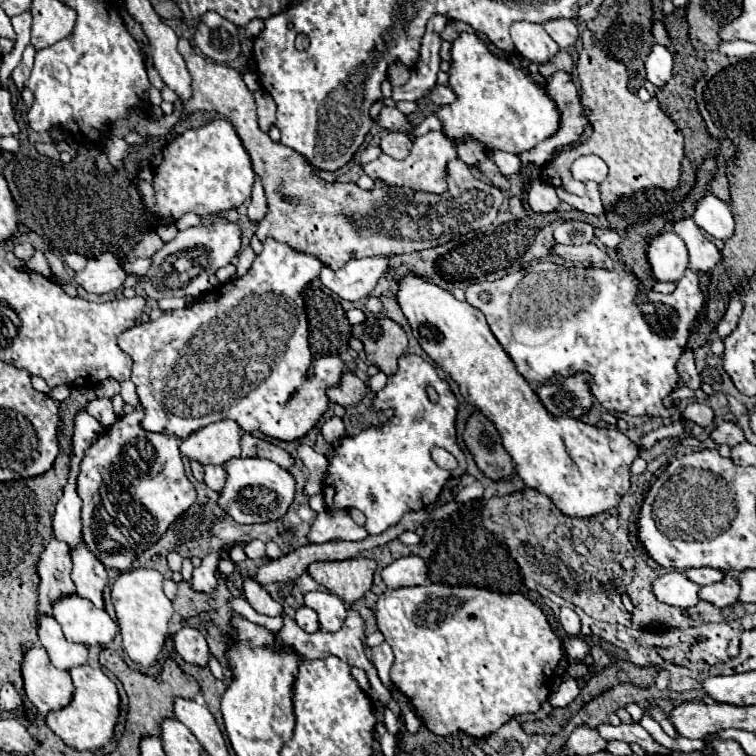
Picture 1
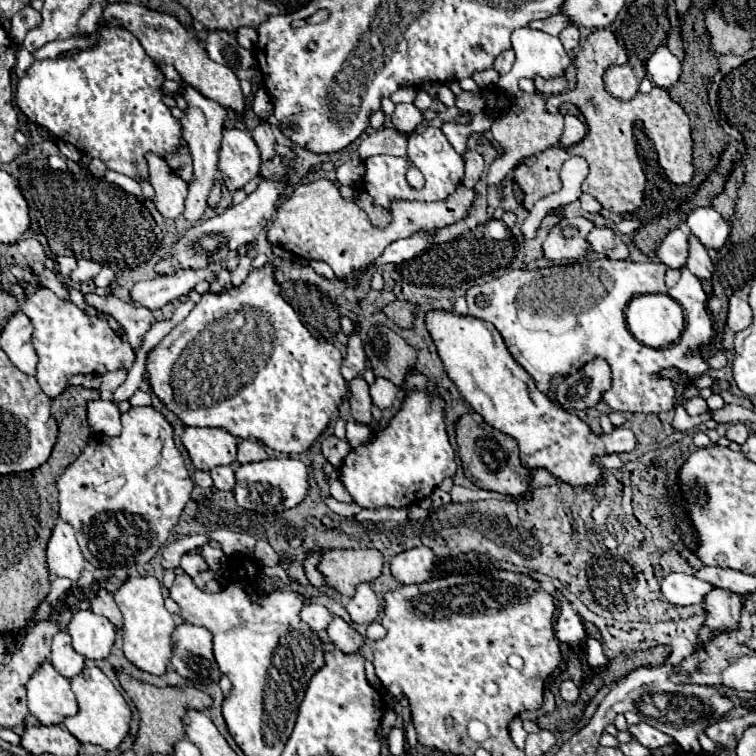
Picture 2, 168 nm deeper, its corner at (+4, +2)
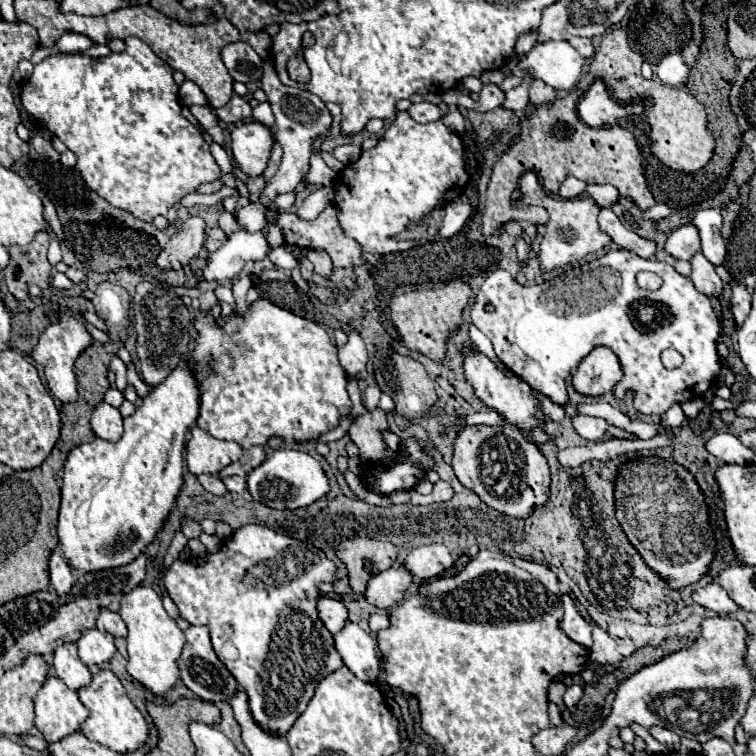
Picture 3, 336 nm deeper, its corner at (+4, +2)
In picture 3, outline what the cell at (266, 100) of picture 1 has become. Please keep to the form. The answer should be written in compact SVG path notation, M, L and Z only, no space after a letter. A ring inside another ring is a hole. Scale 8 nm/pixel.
M276 142L274 148L272 148L272 156L270 156L268 168L264 170L264 178L270 178L270 176L276 172L276 168L278 168L278 164L280 164L280 158L282 158L282 148L280 148L280 144Z

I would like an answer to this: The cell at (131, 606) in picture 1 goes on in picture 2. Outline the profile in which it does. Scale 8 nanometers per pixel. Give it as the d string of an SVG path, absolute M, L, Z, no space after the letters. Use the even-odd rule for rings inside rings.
M132 576L128 582L114 594L114 600L124 616L124 656L144 672L164 674L170 658L174 656L172 632L176 622L172 614L164 608L164 598L160 582L154 576Z

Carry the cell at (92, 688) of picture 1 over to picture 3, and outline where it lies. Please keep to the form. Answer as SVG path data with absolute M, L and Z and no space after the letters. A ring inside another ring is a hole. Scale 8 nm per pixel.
M100 670L98 674L94 674L92 682L78 690L78 696L80 696L80 702L90 710L90 716L80 726L80 732L88 740L98 742L106 748L112 748L114 752L120 752L120 754L134 752L146 742L146 738L148 738L146 720L136 710L132 700L126 696L124 686L120 684L120 680L110 670Z

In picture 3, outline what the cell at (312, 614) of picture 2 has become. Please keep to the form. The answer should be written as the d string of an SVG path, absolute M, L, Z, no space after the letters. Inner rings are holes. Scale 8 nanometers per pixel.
M320 598L318 600L318 616L322 620L322 624L334 634L338 632L344 622L348 620L348 610L344 608L344 604L340 600L334 600L334 598Z

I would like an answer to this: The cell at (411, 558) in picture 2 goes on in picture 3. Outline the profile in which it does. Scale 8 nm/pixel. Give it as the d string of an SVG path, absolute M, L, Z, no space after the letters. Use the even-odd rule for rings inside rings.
M430 544L412 548L404 558L404 566L412 572L416 580L430 580L454 564L452 554L444 544Z

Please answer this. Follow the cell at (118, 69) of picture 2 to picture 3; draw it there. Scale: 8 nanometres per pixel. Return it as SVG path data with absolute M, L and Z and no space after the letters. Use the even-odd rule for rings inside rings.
M128 36L124 44L124 52L98 60L84 58L82 54L48 56L34 66L20 100L28 114L44 122L53 136L60 138L78 156L76 168L92 190L114 206L130 210L140 220L154 220L178 204L184 194L194 192L196 186L218 180L220 168L200 132L182 116L172 68L140 38Z

